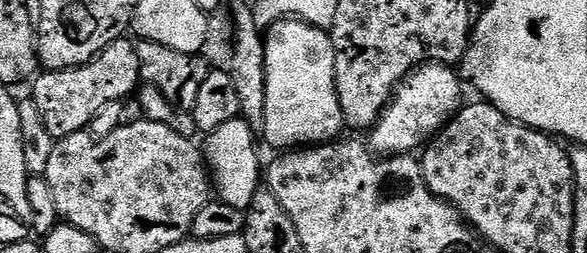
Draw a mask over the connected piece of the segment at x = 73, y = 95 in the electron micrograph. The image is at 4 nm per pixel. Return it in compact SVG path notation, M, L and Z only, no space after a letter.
M125 36L117 38L107 48L100 50L90 62L81 66L72 66L66 70L45 70L32 79L33 103L35 108L39 108L39 116L54 140L82 133L88 127L85 125L100 110L107 109L112 102L138 89L141 82L139 56L136 45L127 39Z

